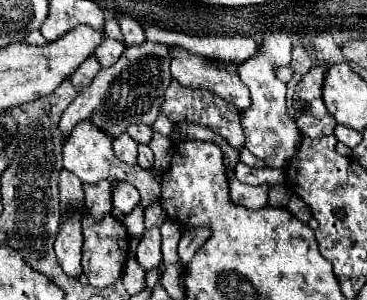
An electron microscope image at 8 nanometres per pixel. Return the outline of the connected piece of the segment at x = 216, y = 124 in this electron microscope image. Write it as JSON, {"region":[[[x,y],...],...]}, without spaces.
{"region":[[[171,79],[171,85],[165,91],[165,101],[161,105],[161,115],[169,117],[173,123],[183,123],[183,121],[191,121],[191,123],[201,123],[211,127],[215,133],[223,135],[231,147],[235,149],[243,149],[245,145],[245,137],[243,137],[243,129],[241,129],[241,121],[239,121],[239,109],[221,99],[219,95],[205,91],[205,89],[193,89],[193,87],[185,87],[179,81]]]}

